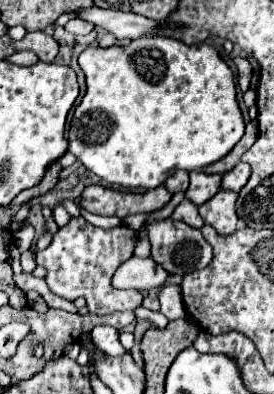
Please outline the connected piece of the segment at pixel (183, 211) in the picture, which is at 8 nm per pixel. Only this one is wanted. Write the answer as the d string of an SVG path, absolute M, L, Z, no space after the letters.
M187 198L173 210L171 218L173 220L181 220L181 222L193 226L193 228L201 228L203 226L203 220L201 220L201 216L197 212L197 206L191 200L187 200Z

